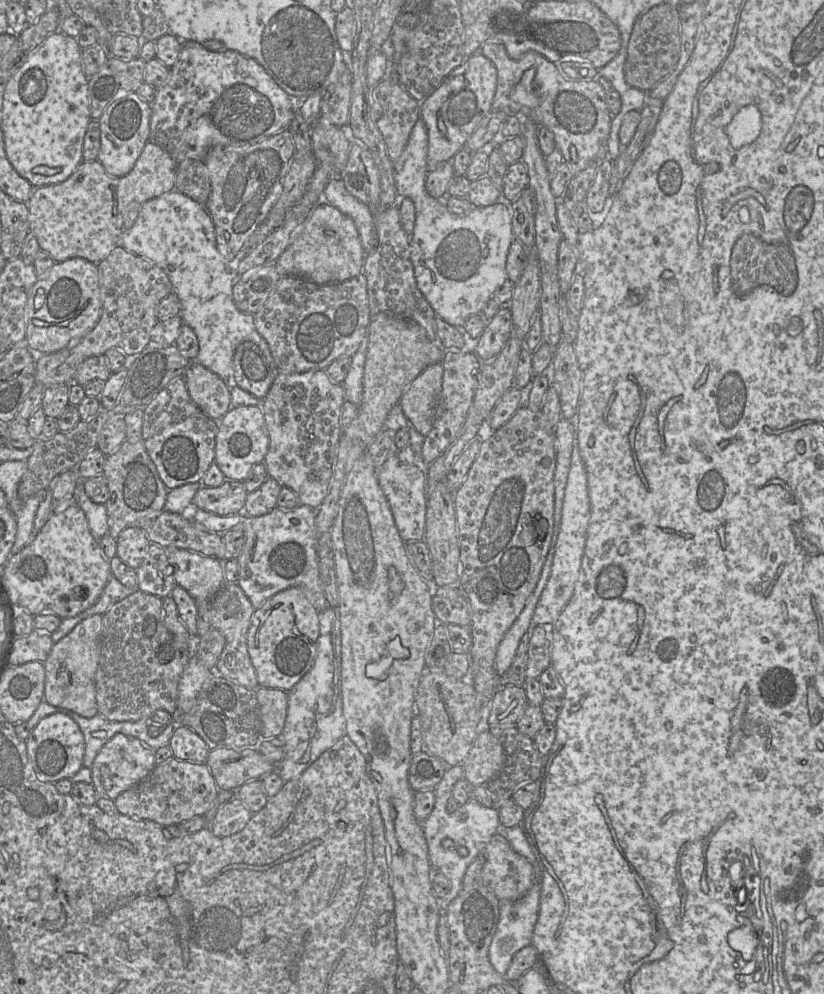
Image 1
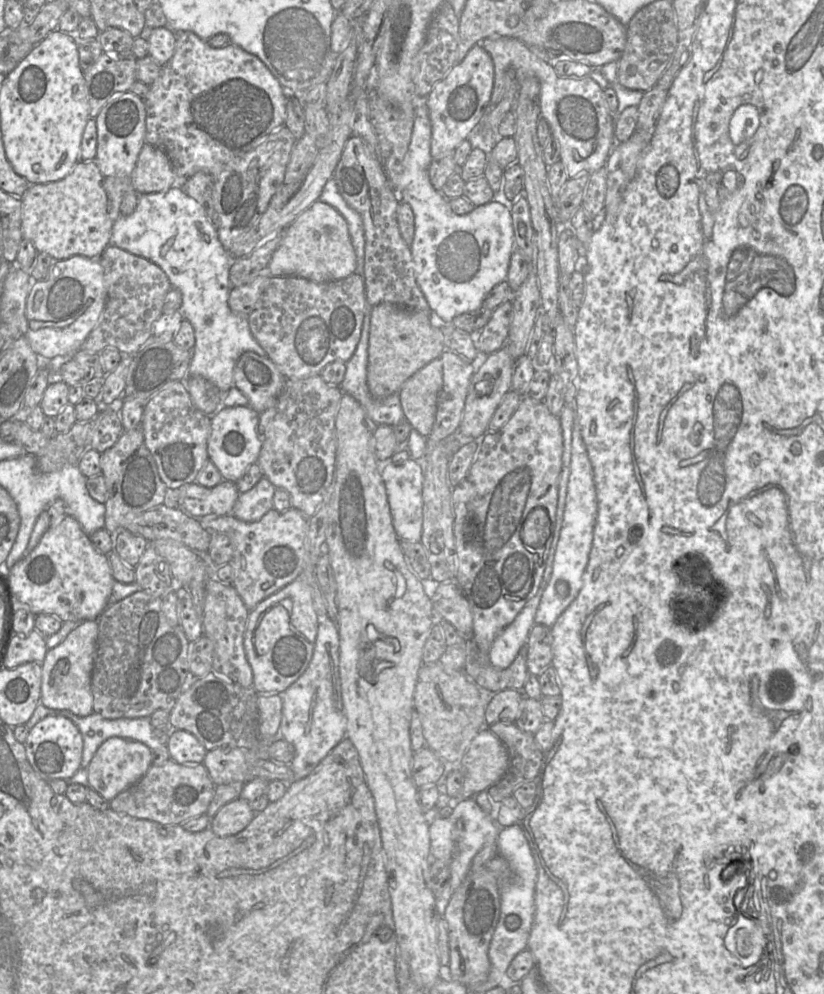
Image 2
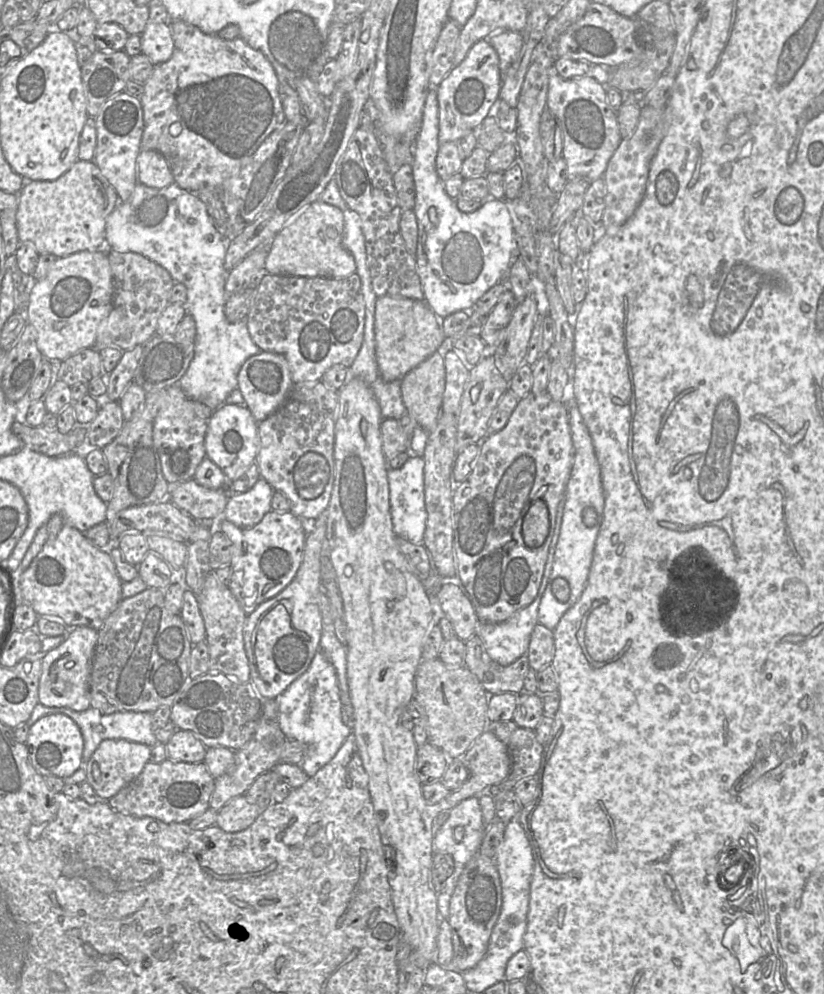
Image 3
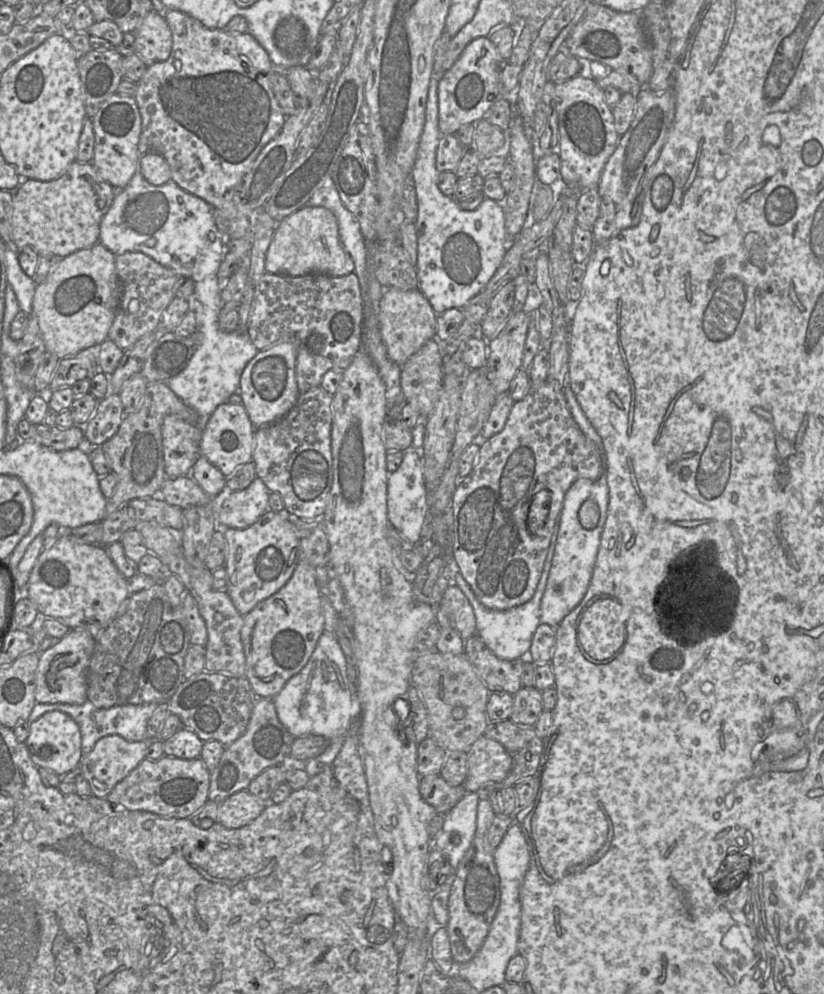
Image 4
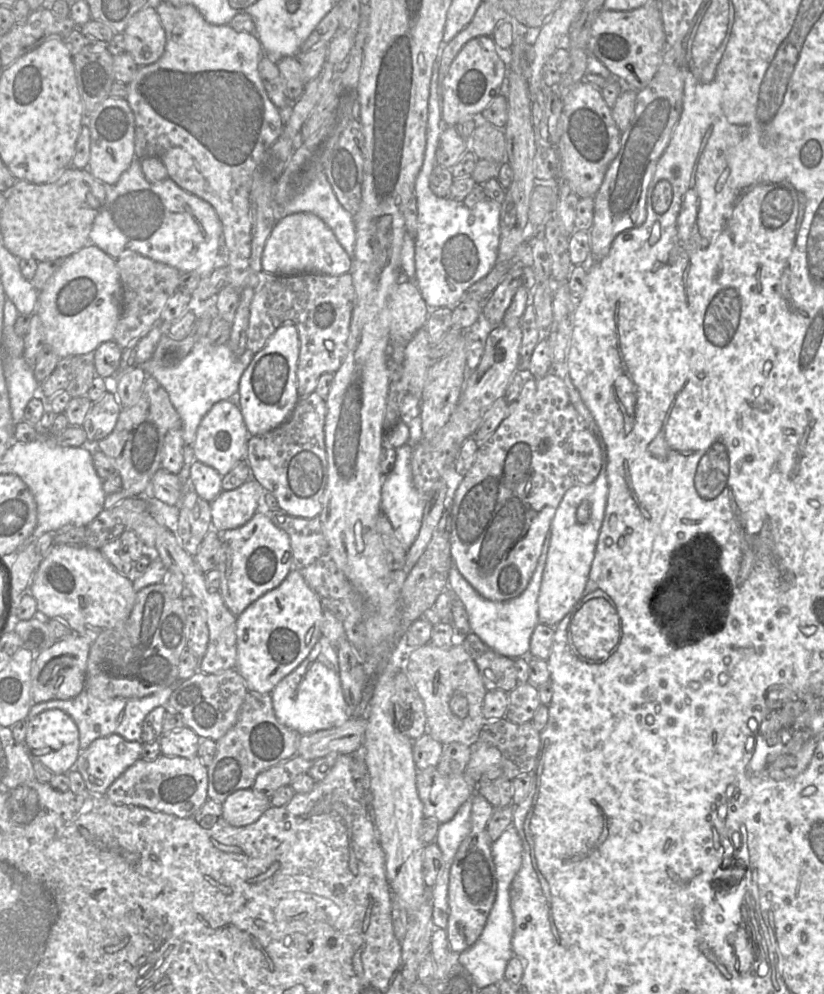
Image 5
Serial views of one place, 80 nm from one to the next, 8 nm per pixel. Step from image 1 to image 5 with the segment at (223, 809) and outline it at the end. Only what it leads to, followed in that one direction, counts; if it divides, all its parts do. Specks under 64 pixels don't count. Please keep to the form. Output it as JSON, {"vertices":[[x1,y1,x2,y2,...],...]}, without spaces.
{"vertices":[[251,788,239,789,222,803,221,817,232,826,245,826,258,820,270,806,270,798,257,795]]}

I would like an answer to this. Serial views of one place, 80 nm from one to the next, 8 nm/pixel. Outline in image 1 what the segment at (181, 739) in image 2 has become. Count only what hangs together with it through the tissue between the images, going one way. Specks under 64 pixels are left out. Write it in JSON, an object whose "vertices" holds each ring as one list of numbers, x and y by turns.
{"vertices":[[184,725,177,726,168,746,174,758,194,763,205,763,210,752,206,742,191,728]]}

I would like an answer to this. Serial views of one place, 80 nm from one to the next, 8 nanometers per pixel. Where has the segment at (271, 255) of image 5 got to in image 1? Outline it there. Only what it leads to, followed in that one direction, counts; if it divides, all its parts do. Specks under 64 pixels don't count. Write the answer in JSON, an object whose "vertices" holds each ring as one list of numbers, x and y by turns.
{"vertices":[[324,200,300,225,287,249,275,262,282,276,297,276,317,284,343,282,363,272,365,252,353,220]]}

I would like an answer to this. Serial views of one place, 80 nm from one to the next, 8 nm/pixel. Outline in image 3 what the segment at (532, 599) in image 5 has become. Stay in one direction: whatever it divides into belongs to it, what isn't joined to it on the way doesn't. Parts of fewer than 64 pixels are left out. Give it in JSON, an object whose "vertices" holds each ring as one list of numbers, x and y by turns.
{"vertices":[[549,547,548,557,538,589,536,598,528,606,516,612,511,618,501,623,480,622,477,634,484,643,484,647,488,655,500,665,507,666,516,661,521,656,527,654,531,634,538,623,538,608,542,595,548,584,549,576,552,572,554,553,556,547]]}

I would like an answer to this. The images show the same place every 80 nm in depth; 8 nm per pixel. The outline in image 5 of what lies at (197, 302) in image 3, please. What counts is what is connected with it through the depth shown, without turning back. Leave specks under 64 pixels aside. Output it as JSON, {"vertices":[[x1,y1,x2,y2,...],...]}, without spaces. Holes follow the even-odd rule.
{"vertices":[[134,157,117,183,106,186,106,201,94,219,89,234,90,242,86,246,94,244,115,260,137,253,172,266,181,273,196,272,201,279,209,277,214,270,216,256,220,253,222,236,222,226,215,210,207,202,184,191,170,178,157,183,148,182,141,169,141,160],[207,335,201,336,190,353,175,367,166,368,157,365,152,359,147,360,142,368,154,377,167,391,170,401,182,421,183,465,191,465,196,461,194,443,197,428,202,418,212,406,222,400,231,400,239,404,240,378,254,357,254,353,246,349,241,356,236,356,227,344,212,345]]}

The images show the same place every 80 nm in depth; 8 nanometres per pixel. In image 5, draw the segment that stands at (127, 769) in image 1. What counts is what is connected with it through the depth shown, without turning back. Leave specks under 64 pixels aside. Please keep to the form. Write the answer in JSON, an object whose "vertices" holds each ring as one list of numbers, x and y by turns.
{"vertices":[[118,734,97,738,80,752,74,769,82,775,89,793,104,795,114,780,141,757,143,744,142,741,125,740]]}

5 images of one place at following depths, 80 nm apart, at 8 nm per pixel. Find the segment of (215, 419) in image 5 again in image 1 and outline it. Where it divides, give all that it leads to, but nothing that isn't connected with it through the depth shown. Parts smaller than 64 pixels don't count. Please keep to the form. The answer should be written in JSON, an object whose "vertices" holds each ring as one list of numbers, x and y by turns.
{"vertices":[[260,406,231,407,218,421,215,443,215,462,226,479,243,481,252,467,264,461,269,447,264,414]]}

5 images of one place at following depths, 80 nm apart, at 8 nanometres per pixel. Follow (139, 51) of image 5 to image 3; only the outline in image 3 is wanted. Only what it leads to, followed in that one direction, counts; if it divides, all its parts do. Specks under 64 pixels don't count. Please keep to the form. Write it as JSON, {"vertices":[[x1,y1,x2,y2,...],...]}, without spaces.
{"vertices":[[149,21,141,33,141,54,146,55,154,65,169,60,174,42,170,24]]}

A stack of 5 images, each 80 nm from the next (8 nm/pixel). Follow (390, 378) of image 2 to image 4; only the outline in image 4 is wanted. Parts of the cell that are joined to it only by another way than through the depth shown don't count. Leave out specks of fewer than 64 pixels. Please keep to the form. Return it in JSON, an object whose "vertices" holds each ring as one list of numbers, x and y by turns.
{"vertices":[[384,289,379,302,379,330,388,358,402,366,428,340,435,338,437,314,419,289]]}

